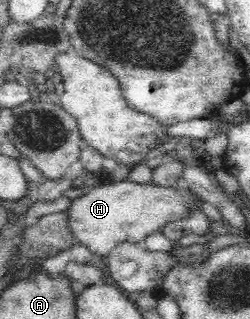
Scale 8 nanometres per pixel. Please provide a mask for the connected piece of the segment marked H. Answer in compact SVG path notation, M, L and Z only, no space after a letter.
M126 181L97 185L81 196L70 200L66 209L66 227L77 243L88 248L95 256L108 256L119 244L142 244L149 234L169 221L185 217L191 209L199 209L198 196L179 187L159 188L149 184Z

